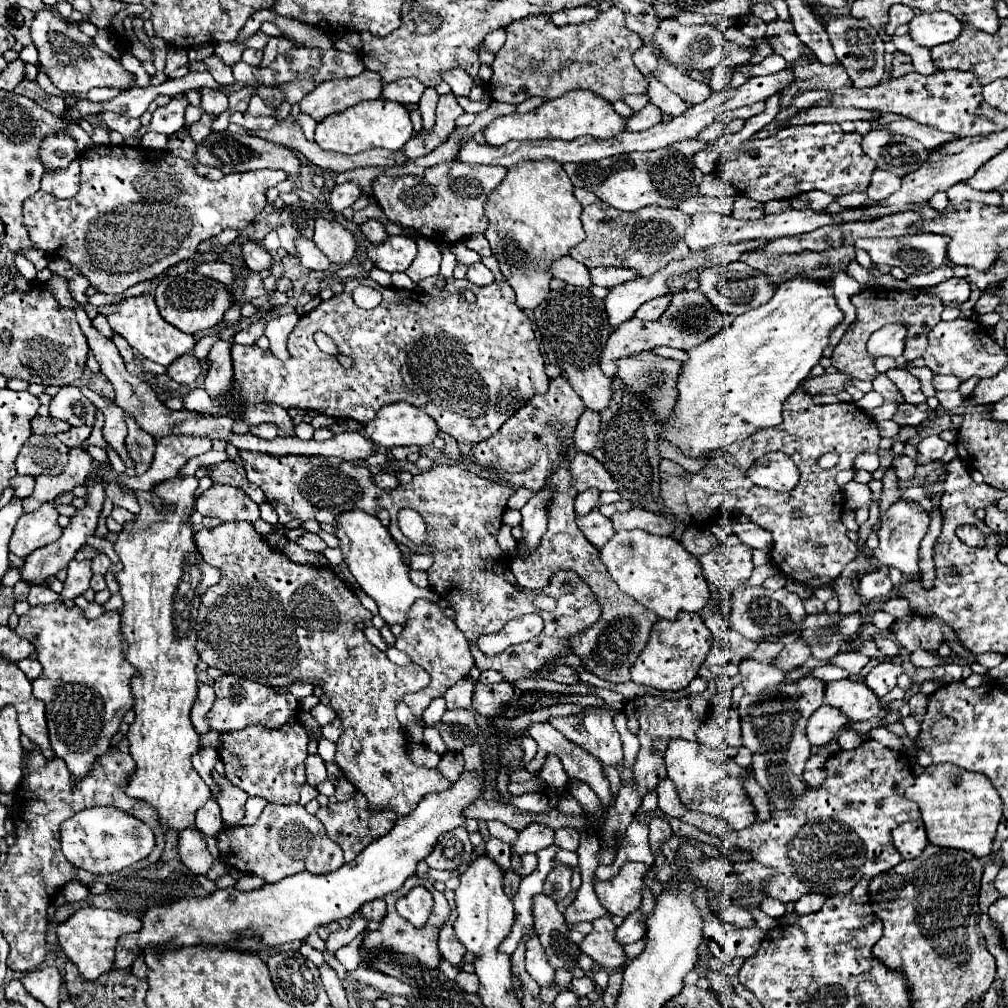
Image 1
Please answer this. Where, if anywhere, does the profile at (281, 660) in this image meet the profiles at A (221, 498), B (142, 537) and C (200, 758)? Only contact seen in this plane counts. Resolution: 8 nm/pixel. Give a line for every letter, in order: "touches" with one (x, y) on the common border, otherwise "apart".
A: touches (237, 520)
B: touches (205, 590)
C: apart

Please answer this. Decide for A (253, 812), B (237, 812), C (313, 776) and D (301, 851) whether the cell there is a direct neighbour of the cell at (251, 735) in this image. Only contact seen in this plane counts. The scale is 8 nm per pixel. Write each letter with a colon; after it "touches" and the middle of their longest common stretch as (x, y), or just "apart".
A: touches (261, 797)
B: touches (236, 785)
C: touches (305, 768)
D: touches (283, 803)

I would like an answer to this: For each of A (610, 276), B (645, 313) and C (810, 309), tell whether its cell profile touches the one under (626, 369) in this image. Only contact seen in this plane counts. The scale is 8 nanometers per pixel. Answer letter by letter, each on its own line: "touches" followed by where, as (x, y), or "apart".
A: apart
B: apart
C: touches (676, 397)

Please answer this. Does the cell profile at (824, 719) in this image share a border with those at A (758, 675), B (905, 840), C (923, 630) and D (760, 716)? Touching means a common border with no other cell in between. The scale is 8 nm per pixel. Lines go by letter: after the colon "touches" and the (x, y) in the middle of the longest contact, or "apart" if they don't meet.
A: apart
B: apart
C: apart
D: touches (807, 722)

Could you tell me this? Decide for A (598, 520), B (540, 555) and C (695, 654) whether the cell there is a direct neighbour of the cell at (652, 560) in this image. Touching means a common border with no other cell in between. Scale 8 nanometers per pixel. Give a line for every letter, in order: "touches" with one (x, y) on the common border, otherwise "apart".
A: touches (607, 541)
B: touches (624, 591)
C: touches (678, 615)

